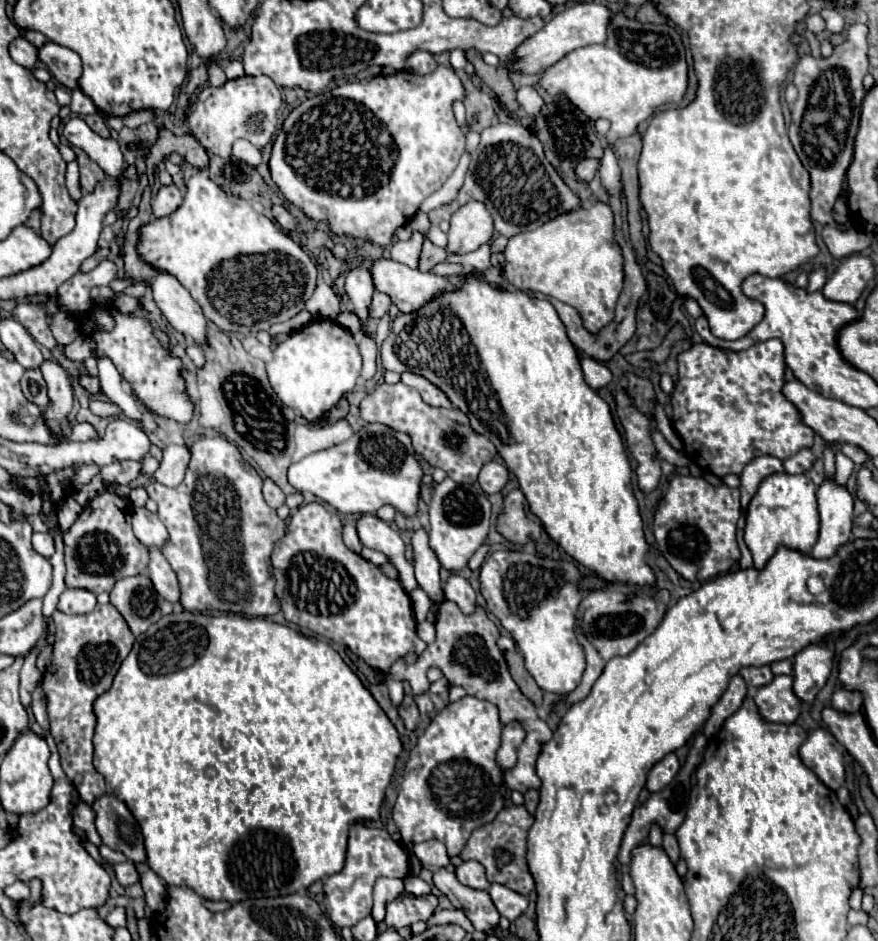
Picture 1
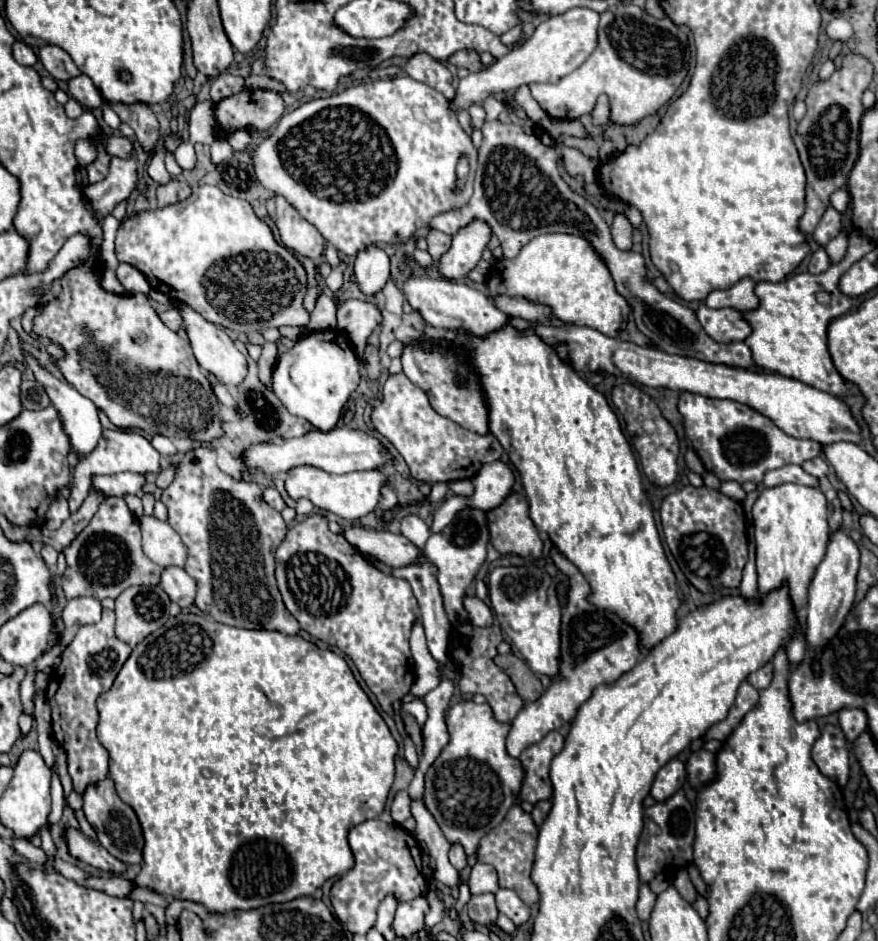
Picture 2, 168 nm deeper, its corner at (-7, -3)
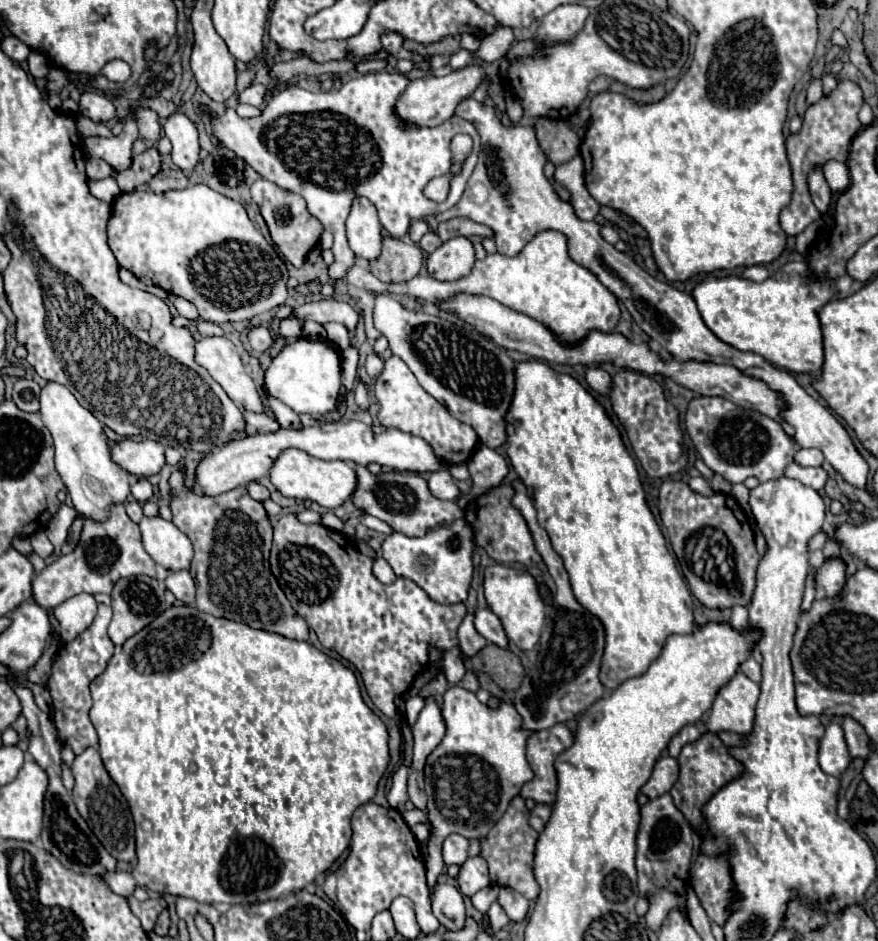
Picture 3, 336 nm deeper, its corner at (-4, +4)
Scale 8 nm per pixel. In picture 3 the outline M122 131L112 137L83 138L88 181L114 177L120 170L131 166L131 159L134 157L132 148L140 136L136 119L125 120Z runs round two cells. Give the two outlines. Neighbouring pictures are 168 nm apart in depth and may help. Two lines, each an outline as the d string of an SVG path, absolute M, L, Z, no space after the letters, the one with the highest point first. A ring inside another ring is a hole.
M135 118L125 120L123 132L112 137L88 137L83 138L84 149L87 158L103 159L113 166L116 174L120 170L126 170L131 166L134 157L132 151L134 142L139 137L139 127Z
M86 159L86 173L88 181L103 180L104 178L114 177L116 174L113 166L103 159Z

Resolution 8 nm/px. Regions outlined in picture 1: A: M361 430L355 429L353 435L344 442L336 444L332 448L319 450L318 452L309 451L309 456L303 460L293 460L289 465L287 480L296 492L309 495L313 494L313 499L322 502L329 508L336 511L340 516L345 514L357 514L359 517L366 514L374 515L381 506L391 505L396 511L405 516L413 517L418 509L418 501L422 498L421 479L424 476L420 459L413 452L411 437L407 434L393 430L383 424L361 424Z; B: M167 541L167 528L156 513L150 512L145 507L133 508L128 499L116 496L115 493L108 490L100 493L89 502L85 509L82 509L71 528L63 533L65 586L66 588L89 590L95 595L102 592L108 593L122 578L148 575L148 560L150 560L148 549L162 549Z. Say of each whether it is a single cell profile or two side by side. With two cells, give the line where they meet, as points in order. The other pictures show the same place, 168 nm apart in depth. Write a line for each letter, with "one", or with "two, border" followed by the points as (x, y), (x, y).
A: one
B: two, border (133, 508), (131, 510), (132, 532), (147, 549)

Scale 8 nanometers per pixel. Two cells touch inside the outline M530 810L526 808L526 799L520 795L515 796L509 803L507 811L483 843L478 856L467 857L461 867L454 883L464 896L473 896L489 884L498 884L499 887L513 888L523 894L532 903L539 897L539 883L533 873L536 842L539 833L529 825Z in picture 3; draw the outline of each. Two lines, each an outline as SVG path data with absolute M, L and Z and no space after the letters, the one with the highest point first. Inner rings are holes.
M520 795L515 796L509 803L505 814L481 843L479 856L488 864L492 884L513 888L532 903L539 897L540 891L539 883L533 873L535 847L539 833L529 825L529 817L530 810L526 808L526 799Z
M479 855L467 857L460 869L454 883L464 896L473 896L492 883L489 877L488 864Z

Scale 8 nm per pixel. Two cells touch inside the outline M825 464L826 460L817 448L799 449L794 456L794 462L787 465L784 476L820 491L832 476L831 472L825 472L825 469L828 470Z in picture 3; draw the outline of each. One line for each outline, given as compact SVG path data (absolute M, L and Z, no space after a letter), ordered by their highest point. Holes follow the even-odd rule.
M817 448L799 449L794 456L794 461L802 467L822 467L826 464L822 452Z
M794 461L787 465L784 476L793 478L804 484L804 486L820 491L822 487L826 486L827 480L832 476L831 472L827 473L825 469L828 470L827 466L802 467Z

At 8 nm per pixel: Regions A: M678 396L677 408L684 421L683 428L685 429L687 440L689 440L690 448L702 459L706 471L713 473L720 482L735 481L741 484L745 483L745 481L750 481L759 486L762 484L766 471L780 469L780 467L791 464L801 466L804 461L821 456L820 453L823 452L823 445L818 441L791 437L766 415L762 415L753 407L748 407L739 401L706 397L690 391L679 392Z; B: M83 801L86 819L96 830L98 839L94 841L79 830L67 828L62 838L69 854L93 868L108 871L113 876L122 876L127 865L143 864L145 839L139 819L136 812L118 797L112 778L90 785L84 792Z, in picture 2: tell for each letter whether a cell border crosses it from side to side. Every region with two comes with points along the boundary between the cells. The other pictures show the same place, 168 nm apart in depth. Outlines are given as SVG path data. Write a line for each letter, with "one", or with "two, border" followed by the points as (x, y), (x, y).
A: one
B: two, border (97, 839), (111, 854), (119, 858), (126, 865)

